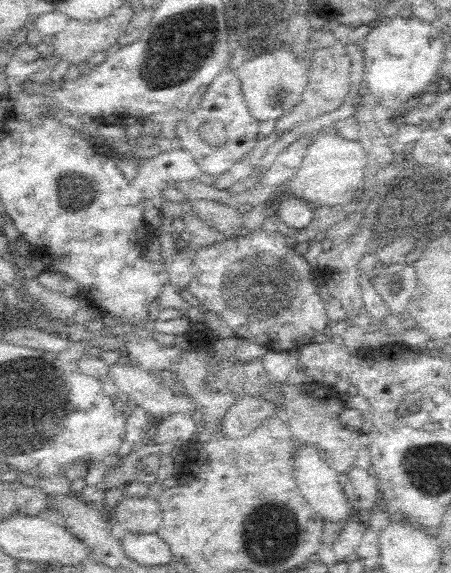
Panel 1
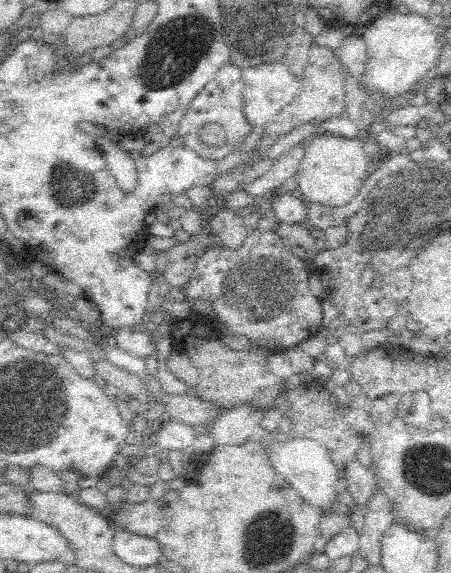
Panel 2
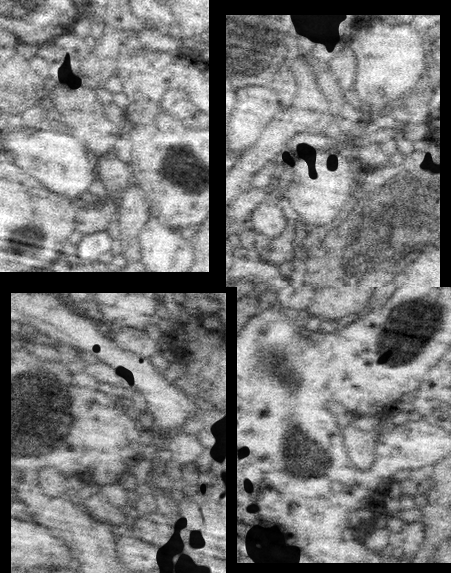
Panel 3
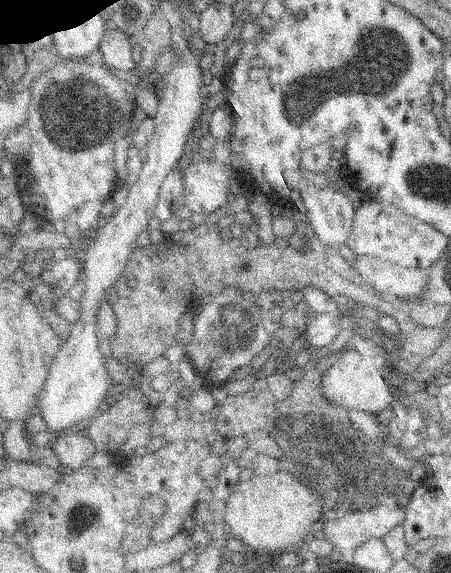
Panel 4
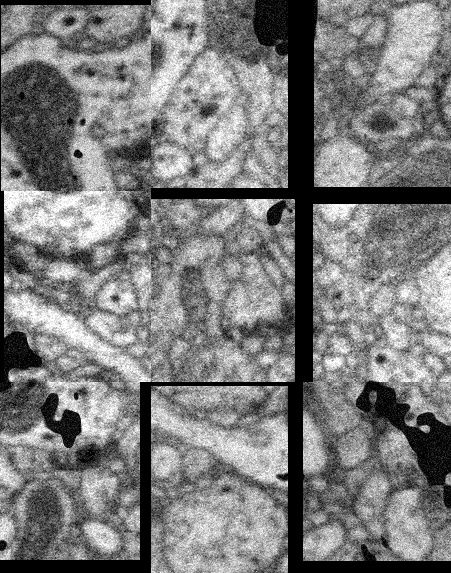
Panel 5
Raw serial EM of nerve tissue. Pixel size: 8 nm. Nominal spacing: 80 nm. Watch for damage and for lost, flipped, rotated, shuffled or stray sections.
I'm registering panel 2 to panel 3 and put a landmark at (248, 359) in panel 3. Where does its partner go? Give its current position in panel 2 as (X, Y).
(11, 83)

